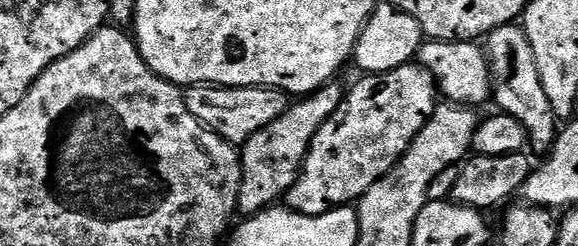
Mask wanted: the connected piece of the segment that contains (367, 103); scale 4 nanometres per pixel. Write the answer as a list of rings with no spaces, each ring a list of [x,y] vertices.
[[[408,64],[384,74],[364,73],[362,77],[352,90],[348,89],[344,93],[333,116],[329,116],[329,120],[325,120],[325,124],[321,124],[313,136],[297,180],[285,195],[286,209],[292,210],[294,214],[316,218],[336,210],[338,206],[358,203],[359,198],[365,196],[373,184],[377,184],[377,180],[381,180],[395,167],[399,157],[410,148],[411,141],[419,135],[428,118],[435,114],[437,87],[434,78],[422,66]]]

